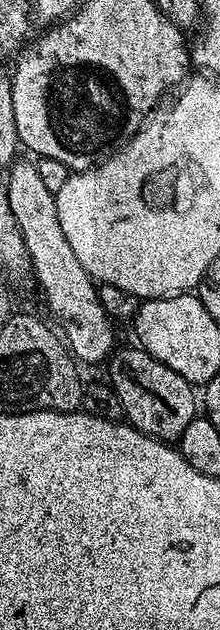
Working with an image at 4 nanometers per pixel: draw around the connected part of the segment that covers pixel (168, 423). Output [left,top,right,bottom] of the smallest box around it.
[107,347,199,442]

